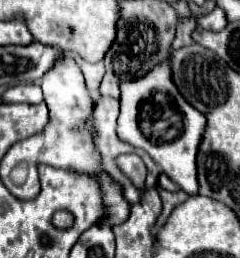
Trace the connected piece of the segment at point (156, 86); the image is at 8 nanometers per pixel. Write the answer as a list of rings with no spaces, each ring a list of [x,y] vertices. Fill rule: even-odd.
[[[171,52],[161,64],[147,72],[147,76],[121,84],[121,114],[117,120],[119,140],[145,150],[153,162],[187,194],[197,194],[197,148],[205,126],[207,118],[187,104],[175,88],[175,82],[171,82]],[[143,90],[145,98],[141,98]],[[139,100],[141,106],[137,108]]]

